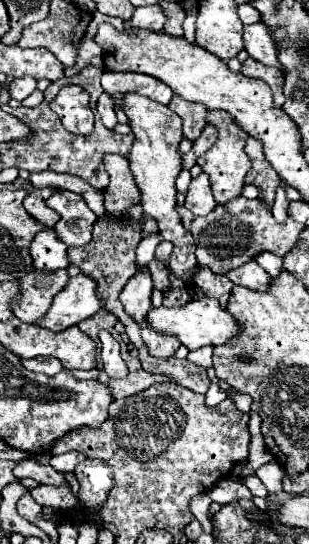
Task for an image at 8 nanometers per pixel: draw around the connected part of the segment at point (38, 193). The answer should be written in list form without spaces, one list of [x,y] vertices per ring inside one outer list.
[[[55,188],[34,189],[32,193],[28,193],[28,197],[24,199],[24,209],[42,225],[46,227],[54,227],[60,221],[60,215],[56,215],[56,211],[52,211],[46,205],[46,197],[50,197]]]

